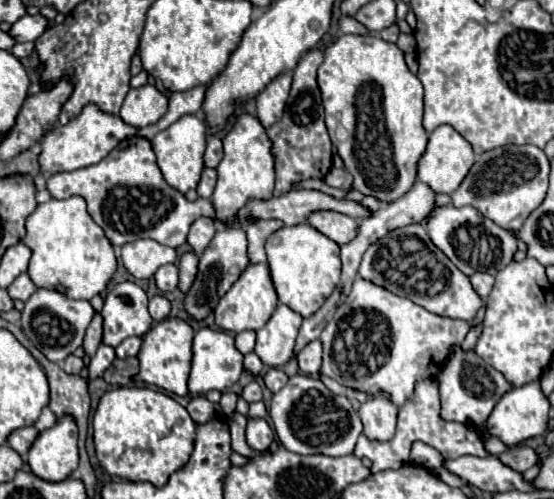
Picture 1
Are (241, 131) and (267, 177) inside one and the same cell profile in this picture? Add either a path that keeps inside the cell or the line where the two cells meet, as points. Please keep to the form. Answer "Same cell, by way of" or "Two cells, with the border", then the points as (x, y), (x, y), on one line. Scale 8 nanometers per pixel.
Same cell, by way of (239, 141), (249, 182)

